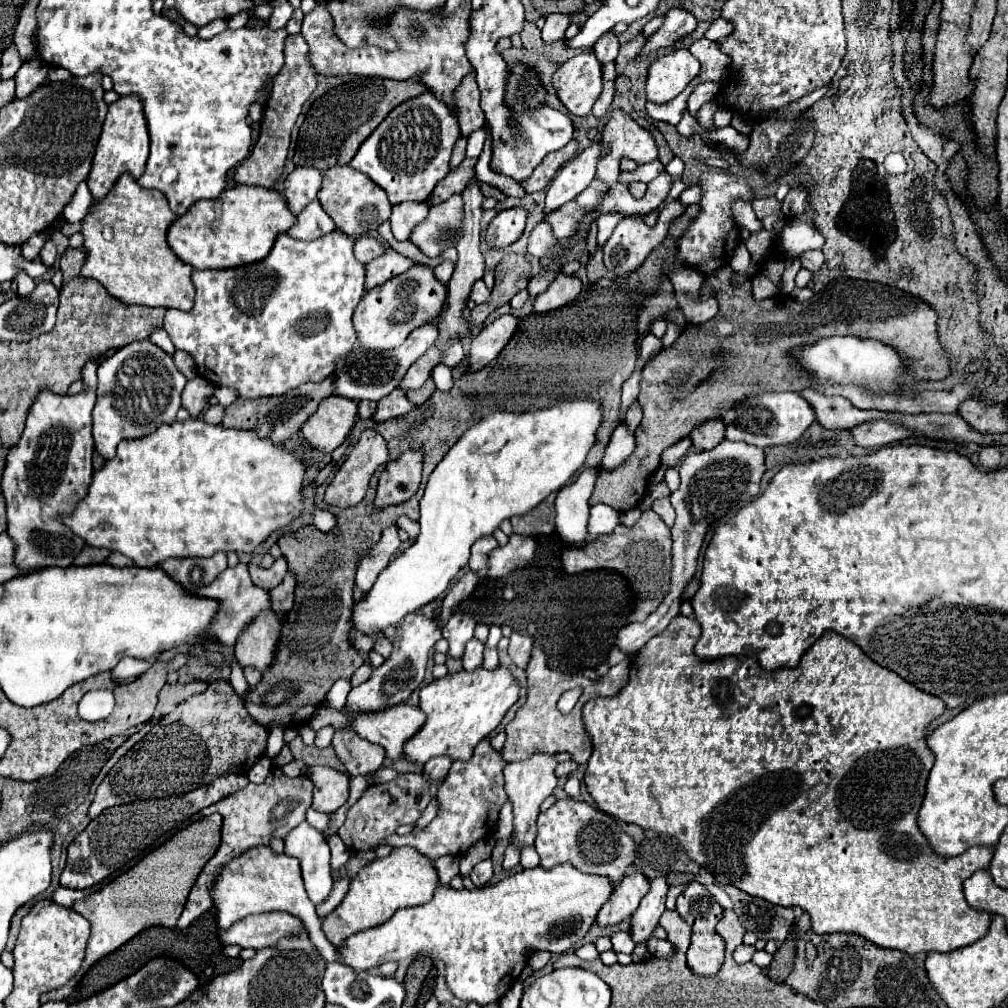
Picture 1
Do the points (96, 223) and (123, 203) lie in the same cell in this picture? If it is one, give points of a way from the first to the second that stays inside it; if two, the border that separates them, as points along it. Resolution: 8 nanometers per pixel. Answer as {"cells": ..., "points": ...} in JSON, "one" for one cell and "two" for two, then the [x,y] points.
{"cells":"one","points":[[106,201]]}

